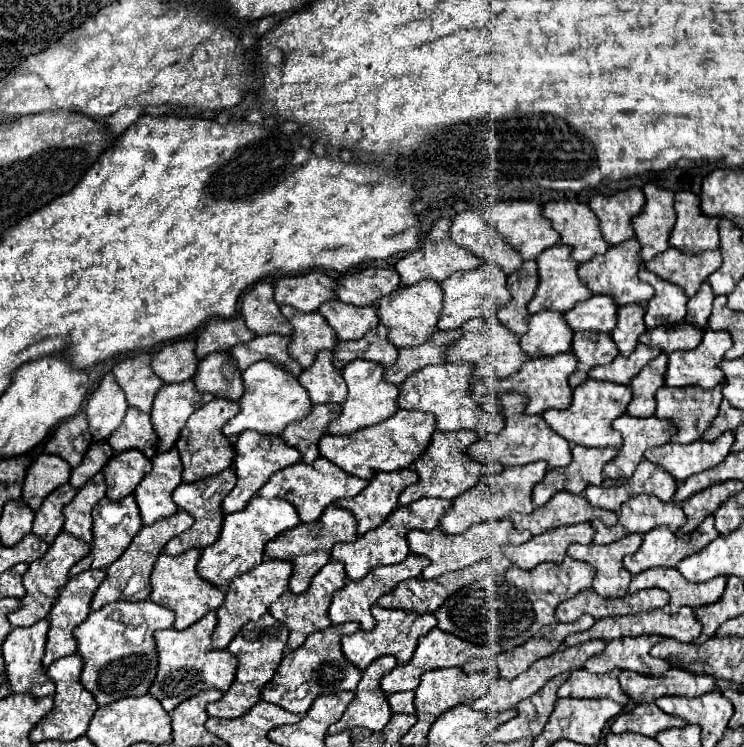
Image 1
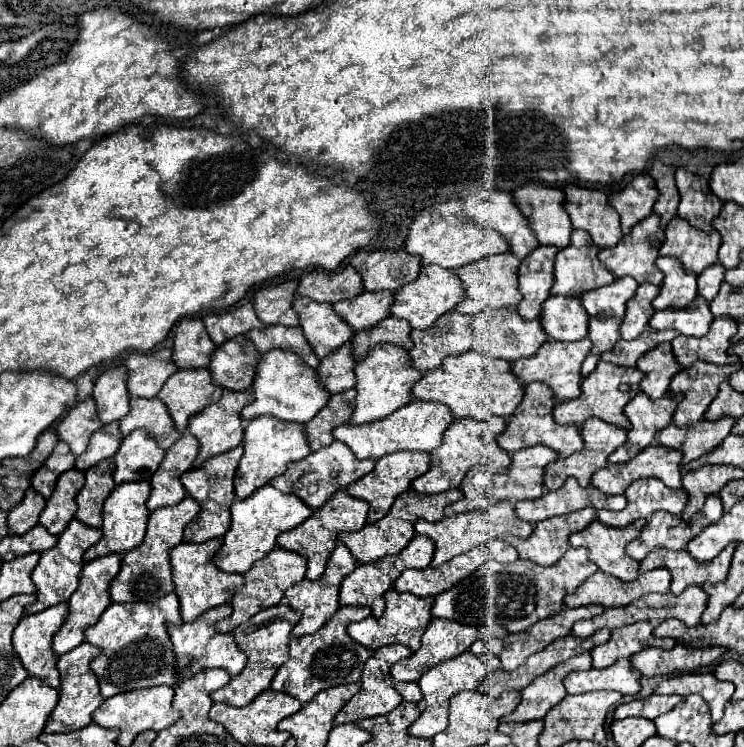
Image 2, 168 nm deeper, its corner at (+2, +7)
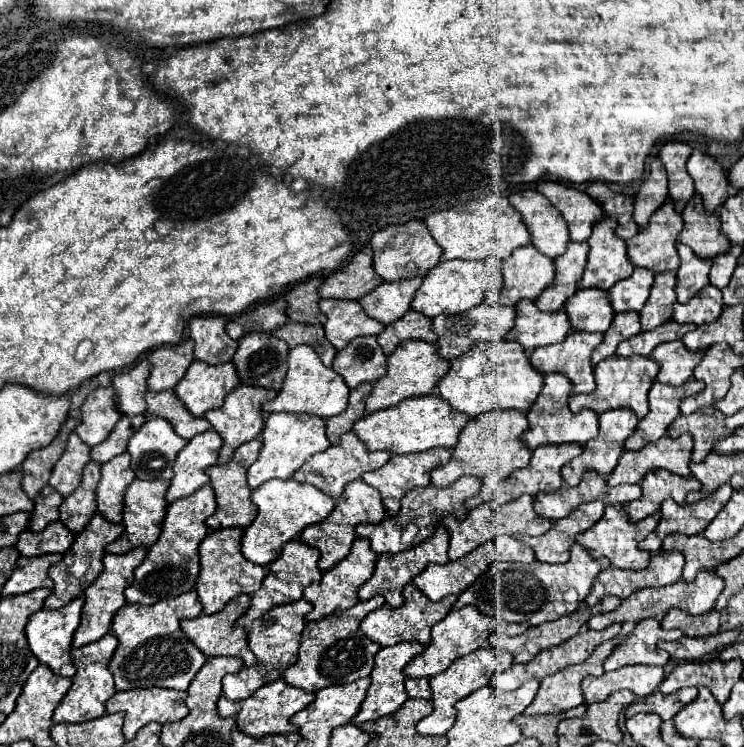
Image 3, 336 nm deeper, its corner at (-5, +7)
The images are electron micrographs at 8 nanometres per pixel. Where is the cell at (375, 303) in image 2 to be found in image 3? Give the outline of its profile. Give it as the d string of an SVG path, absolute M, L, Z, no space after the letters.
M401 279L393 283L381 283L377 289L367 293L359 303L365 313L385 325L401 319L405 311L411 309L415 291L419 289L421 279Z

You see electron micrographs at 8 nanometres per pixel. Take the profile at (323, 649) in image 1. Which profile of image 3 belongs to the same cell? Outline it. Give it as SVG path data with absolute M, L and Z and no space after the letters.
M375 595L373 599L359 601L351 609L345 609L343 613L335 613L331 617L325 617L321 621L311 621L303 629L303 641L299 647L299 659L295 665L287 667L283 677L291 687L299 687L303 691L315 693L329 685L343 685L353 683L361 677L369 677L373 669L373 657L379 651L379 645L365 637L359 631L361 621L371 611L385 605L385 597Z

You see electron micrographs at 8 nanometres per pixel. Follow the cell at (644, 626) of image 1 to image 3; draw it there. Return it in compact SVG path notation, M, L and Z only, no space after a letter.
M697 573L695 581L687 583L687 581L677 581L673 585L665 585L661 589L639 589L637 593L631 593L629 597L625 597L621 601L621 605L611 611L611 613L601 613L601 615L595 615L589 619L589 627L591 629L605 629L609 627L611 623L623 623L623 617L629 617L629 621L633 623L639 623L643 619L649 619L649 617L657 617L659 613L667 613L669 609L677 607L677 609L683 609L691 615L701 615L709 609L713 609L719 593L723 591L723 585L725 581L721 581L721 577L717 577L715 573Z

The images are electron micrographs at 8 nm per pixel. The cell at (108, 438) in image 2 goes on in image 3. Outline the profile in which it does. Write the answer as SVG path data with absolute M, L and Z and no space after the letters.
M123 415L121 421L119 421L119 423L115 425L115 429L111 431L111 435L109 435L103 443L99 443L99 445L95 445L95 447L91 449L91 459L97 461L97 463L107 463L109 459L125 453L127 443L129 443L129 437L131 437L143 423L145 423L145 415L133 415L133 417Z

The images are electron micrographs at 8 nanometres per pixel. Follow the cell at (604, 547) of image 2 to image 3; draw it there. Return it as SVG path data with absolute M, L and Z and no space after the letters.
M607 505L605 515L591 529L577 535L577 543L581 547L585 547L597 559L607 557L611 561L611 565L615 565L619 569L645 569L645 565L649 565L651 553L639 549L639 537L645 539L649 533L653 533L659 523L659 517L661 517L659 513L653 513L637 523L629 523L629 517L625 517L623 505Z

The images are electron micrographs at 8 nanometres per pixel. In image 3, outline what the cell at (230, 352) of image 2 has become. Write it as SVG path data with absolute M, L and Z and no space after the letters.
M247 333L239 341L233 363L243 383L279 391L287 373L287 353L287 343L271 333Z

